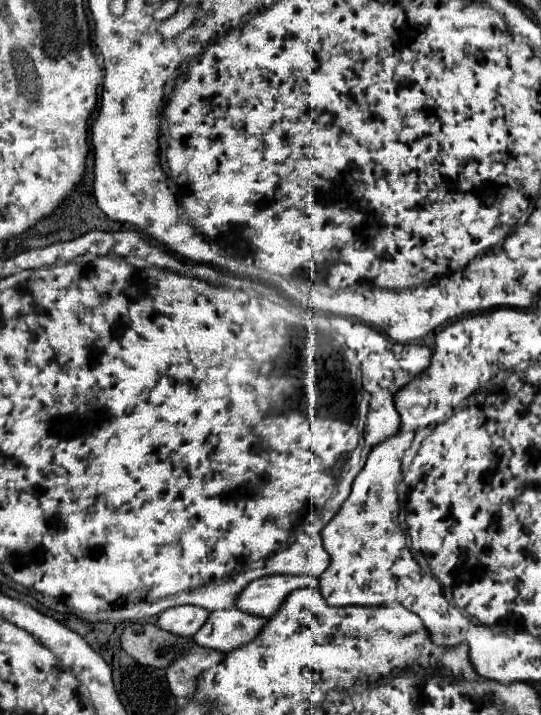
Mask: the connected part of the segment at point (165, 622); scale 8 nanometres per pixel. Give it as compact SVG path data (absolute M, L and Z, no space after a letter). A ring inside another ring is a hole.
M175 606L159 616L159 626L175 636L195 636L205 624L209 612L201 606Z

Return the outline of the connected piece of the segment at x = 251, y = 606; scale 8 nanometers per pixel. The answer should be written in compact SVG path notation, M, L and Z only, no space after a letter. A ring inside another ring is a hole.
M273 574L273 576L257 578L241 590L235 606L243 612L249 612L261 618L271 618L277 612L277 608L283 604L285 596L303 586L317 588L319 580L307 574L299 574L299 576Z

